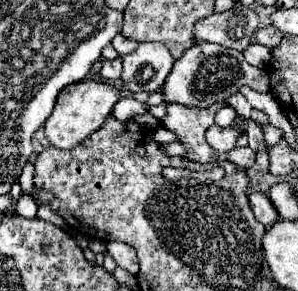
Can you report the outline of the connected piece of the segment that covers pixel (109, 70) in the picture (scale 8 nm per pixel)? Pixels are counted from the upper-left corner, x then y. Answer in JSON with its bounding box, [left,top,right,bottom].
[99,58,121,80]

